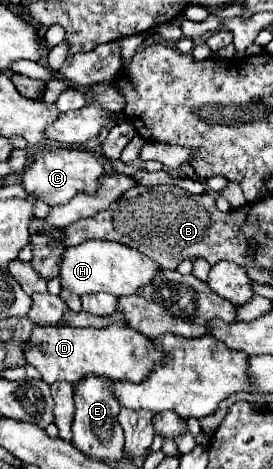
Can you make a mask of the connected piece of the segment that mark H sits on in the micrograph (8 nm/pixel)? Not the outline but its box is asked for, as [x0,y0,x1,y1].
[60,241,160,297]

